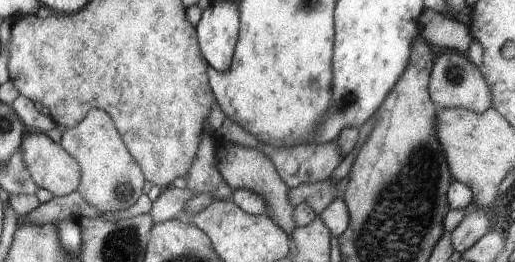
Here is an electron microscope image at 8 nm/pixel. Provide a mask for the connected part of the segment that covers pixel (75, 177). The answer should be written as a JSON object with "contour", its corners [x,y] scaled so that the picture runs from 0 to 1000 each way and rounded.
{"contour":[[[52,500],[47,508],[47,523],[41,523],[37,569],[41,569],[45,615],[60,660],[60,683],[68,691],[76,721],[95,729],[103,748],[130,748],[151,725],[157,687],[153,622],[122,569],[118,550],[99,538],[85,508]]]}

